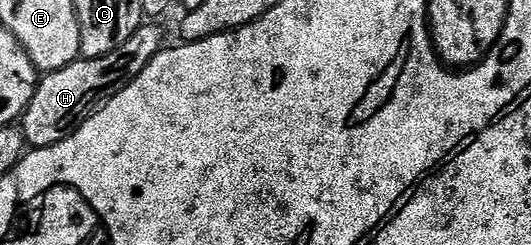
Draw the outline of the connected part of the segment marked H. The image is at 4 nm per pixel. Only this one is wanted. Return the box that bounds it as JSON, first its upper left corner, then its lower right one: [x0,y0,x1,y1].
[19,24,166,146]

